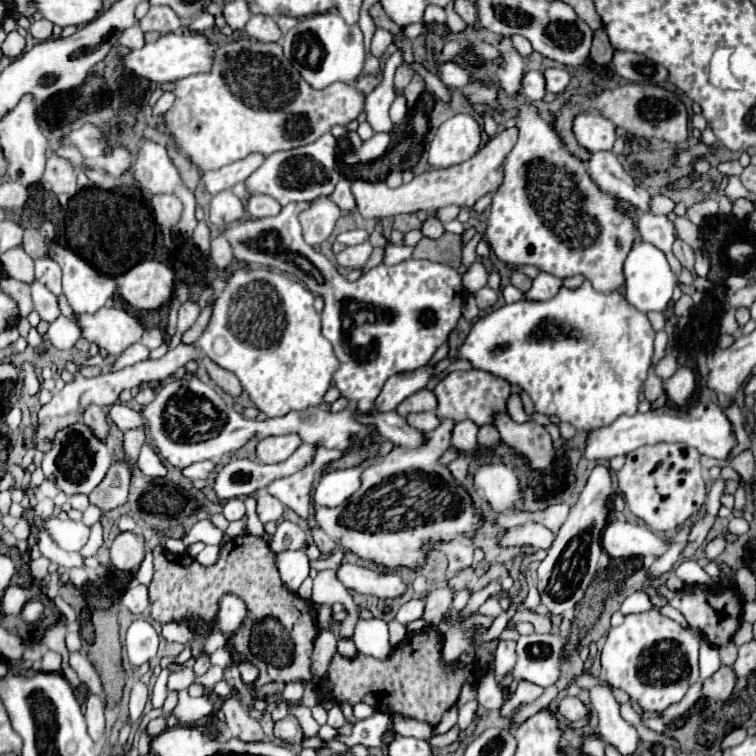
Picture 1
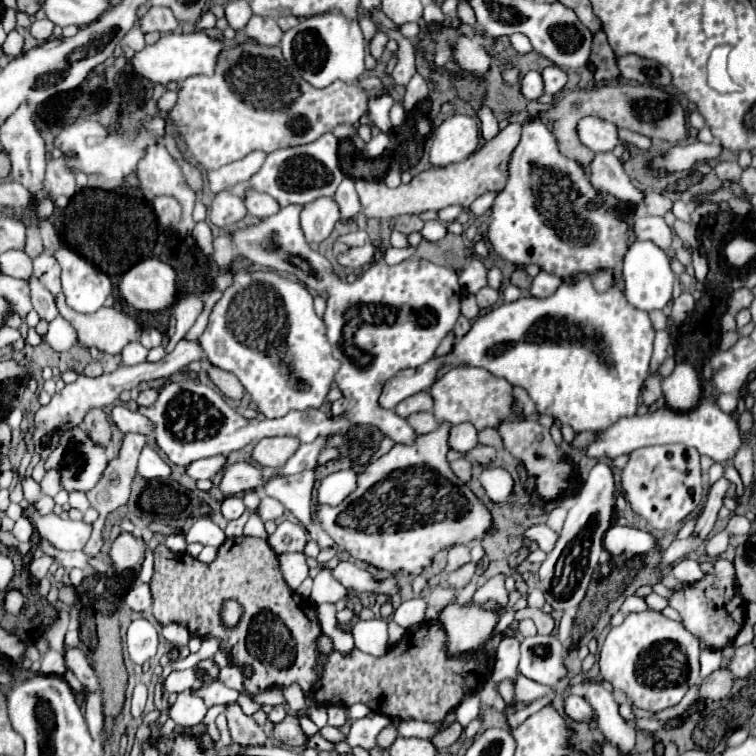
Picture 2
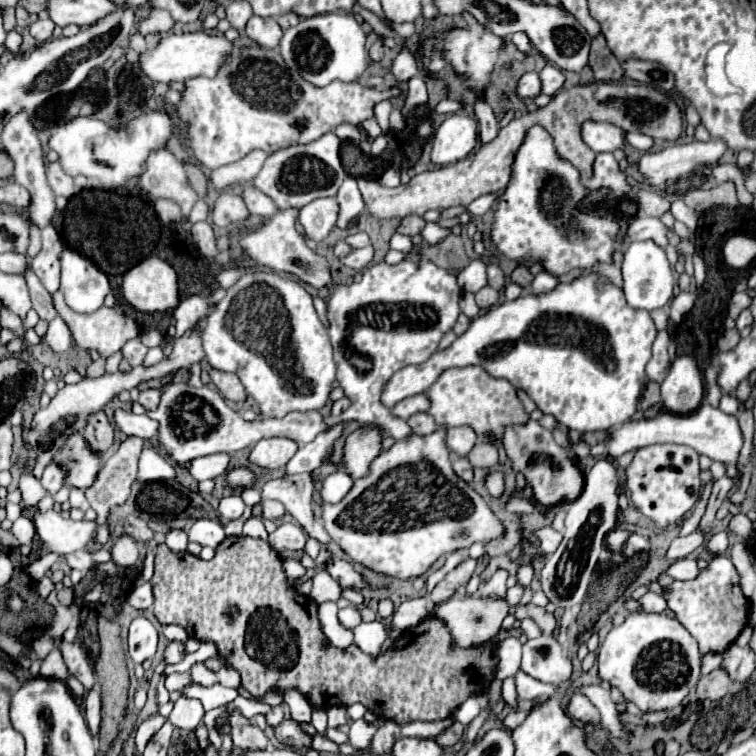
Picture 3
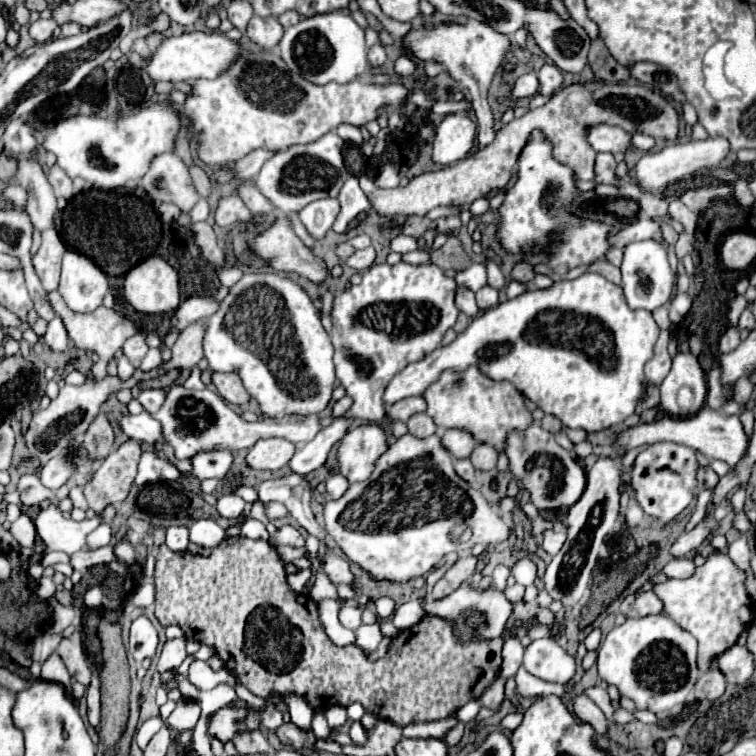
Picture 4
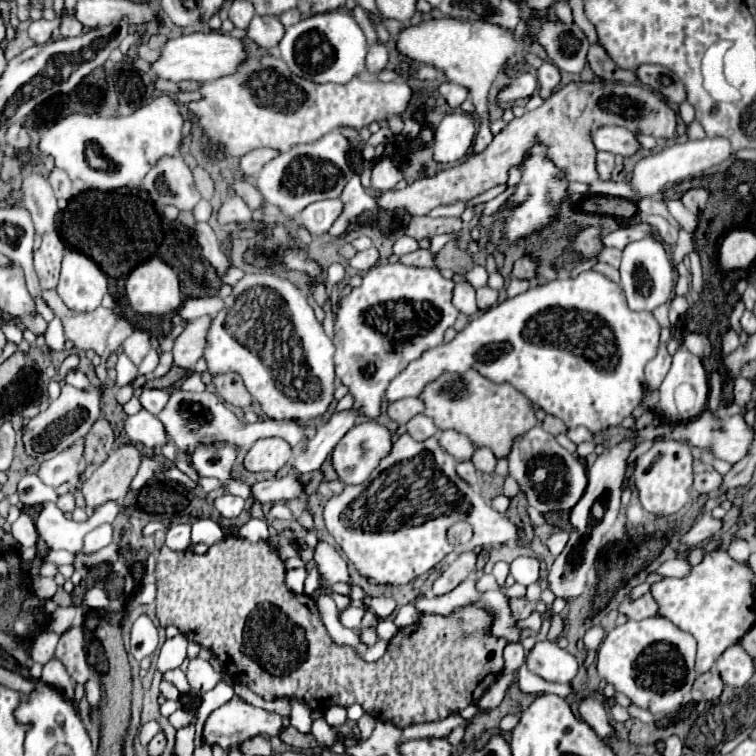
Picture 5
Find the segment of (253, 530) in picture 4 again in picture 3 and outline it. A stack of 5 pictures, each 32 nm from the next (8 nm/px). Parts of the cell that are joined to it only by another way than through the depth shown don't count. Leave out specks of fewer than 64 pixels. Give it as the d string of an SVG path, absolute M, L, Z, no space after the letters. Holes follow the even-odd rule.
M250 516L248 518L248 521L244 524L244 534L246 536L252 536L252 538L262 538L262 540L268 538L268 532L266 532L262 520L256 518L256 516Z

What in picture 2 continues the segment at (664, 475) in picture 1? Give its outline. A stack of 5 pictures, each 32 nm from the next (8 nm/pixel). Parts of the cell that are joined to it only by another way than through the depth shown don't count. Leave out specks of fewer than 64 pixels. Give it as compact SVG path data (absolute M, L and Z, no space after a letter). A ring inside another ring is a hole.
M660 444L644 446L630 454L628 464L620 472L620 488L634 510L654 530L666 532L676 524L682 524L704 502L704 482L700 470L700 454L684 444Z

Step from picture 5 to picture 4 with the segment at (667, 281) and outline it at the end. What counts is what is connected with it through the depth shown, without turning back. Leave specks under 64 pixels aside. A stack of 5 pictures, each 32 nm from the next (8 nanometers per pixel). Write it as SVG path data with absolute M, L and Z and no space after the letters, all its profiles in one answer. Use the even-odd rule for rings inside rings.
M642 240L632 242L624 248L624 260L622 260L622 290L626 296L626 302L632 310L656 310L672 300L676 284L676 274L672 272L668 264L668 256L662 244L656 240Z

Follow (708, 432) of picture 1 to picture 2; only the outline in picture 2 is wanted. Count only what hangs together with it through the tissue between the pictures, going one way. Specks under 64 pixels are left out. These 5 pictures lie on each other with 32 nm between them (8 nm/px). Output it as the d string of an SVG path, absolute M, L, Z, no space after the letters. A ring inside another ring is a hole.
M700 400L698 406L694 406L692 410L684 410L684 412L676 412L668 406L664 406L652 414L642 414L642 416L636 414L636 416L620 418L616 424L612 424L610 428L606 428L598 434L598 438L586 448L586 456L596 458L596 460L606 460L606 458L630 454L642 446L670 444L670 442L680 442L680 444L692 446L700 454L706 454L716 462L732 460L742 444L736 420L730 414L722 412L714 402Z

